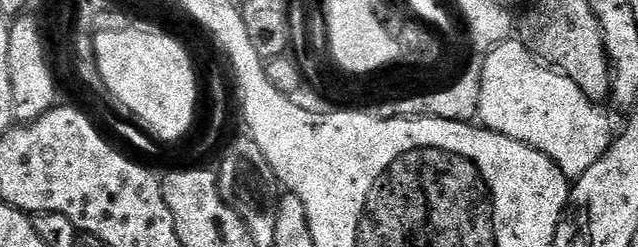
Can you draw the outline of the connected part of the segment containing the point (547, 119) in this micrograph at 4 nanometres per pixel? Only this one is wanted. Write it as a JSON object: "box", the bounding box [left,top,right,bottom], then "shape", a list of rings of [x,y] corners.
{"box":[479,41,614,181],"shape":[[[509,41],[498,45],[488,55],[483,56],[480,68],[482,77],[482,97],[480,98],[479,122],[488,130],[510,137],[514,141],[522,141],[530,145],[538,153],[550,157],[558,169],[569,181],[575,181],[598,161],[611,147],[614,138],[612,123],[603,111],[599,102],[593,101],[570,81],[570,77],[560,74],[559,71],[543,64],[535,55],[529,53],[518,41]]]}

